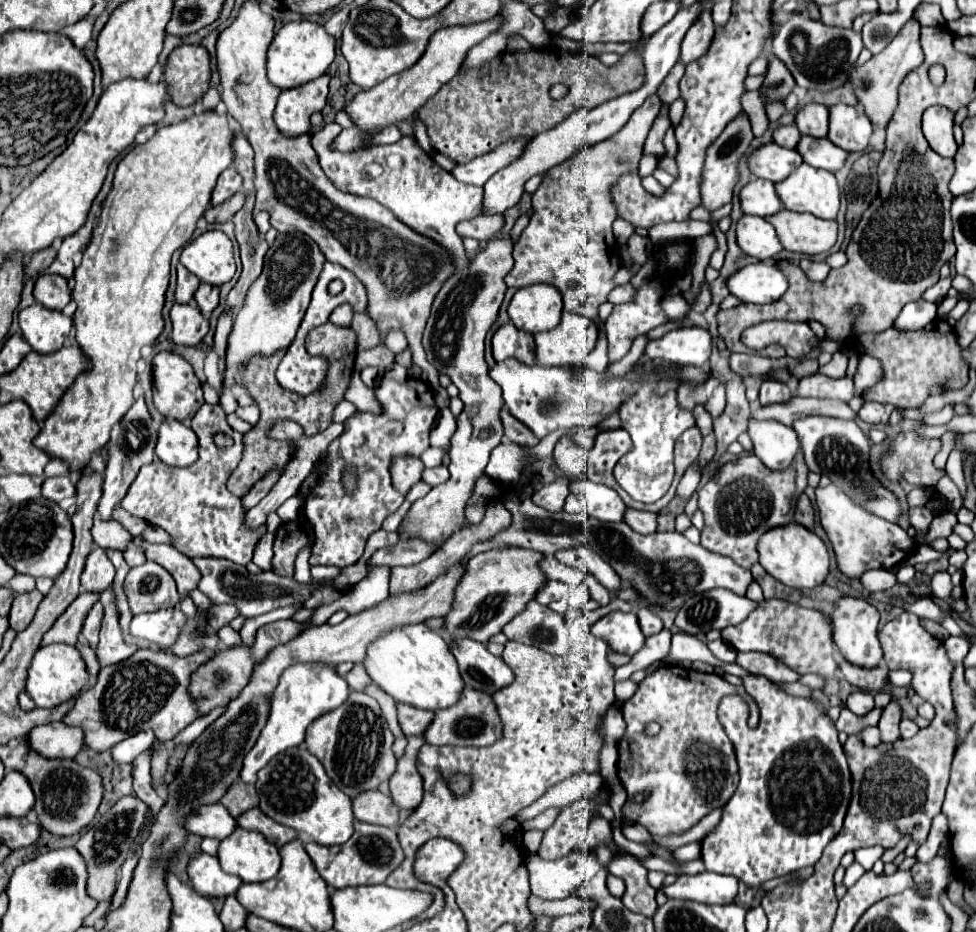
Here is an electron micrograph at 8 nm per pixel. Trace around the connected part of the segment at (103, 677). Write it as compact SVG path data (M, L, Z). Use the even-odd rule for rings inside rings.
M139 648L125 662L101 668L97 682L75 698L73 710L65 714L63 722L79 726L85 732L85 744L91 750L103 752L125 740L133 732L151 728L159 740L177 736L187 724L197 718L197 708L187 694L191 672L209 660L209 652L195 652L189 656L175 656L171 652L155 652Z

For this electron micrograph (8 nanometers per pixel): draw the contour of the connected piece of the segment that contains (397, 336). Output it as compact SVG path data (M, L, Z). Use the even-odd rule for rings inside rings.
M389 330L389 334L385 334L385 346L387 346L391 352L399 354L399 352L407 346L405 334L401 334L401 330Z

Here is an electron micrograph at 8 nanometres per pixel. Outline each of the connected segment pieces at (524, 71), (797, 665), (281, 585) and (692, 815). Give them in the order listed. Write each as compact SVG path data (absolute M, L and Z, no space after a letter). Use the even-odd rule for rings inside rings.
M537 50L527 54L503 52L479 70L461 70L433 98L429 98L417 114L429 128L433 148L445 156L451 156L459 164L465 164L471 158L501 146L501 142L517 136L533 138L545 130L551 130L579 108L597 108L613 98L619 98L621 94L639 90L643 82L645 68L635 50L623 54L621 60L609 66L603 74L599 72L599 60L587 54ZM557 82L569 86L569 94L563 100L553 100L549 96L549 88Z
M771 598L763 600L745 622L737 626L727 626L721 630L721 636L739 652L765 652L783 664L787 664L797 674L817 674L825 680L823 694L839 694L841 684L837 678L839 664L833 658L833 622L819 610L805 608L787 600Z
M193 558L193 564L201 572L199 590L217 606L217 604L233 604L243 616L259 616L267 614L279 606L293 604L297 600L307 600L315 586L301 588L293 578L283 578L273 572L261 572L261 574L249 574L245 566L237 566L235 562L229 562L225 558Z
M661 666L655 674L647 676L637 692L621 706L623 718L627 722L627 732L623 740L619 742L619 762L617 762L617 776L627 790L627 796L649 792L649 796L643 802L627 802L623 812L643 826L655 836L673 836L683 834L691 826L695 826L705 814L709 814L713 808L725 806L725 802L733 796L737 788L737 760L733 752L733 744L729 742L719 718L717 718L717 706L723 696L743 696L749 706L749 726L757 726L759 712L753 702L753 698L747 698L747 692L743 686L733 686L727 680L723 680L717 674L705 674L683 666ZM649 722L659 722L661 734L647 736L645 728Z

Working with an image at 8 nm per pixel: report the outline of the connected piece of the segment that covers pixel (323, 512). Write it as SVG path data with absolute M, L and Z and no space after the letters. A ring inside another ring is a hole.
M383 376L379 386L375 386L375 398L381 404L381 414L357 410L353 416L349 416L343 422L345 432L329 444L319 470L313 470L311 476L305 478L305 484L301 484L299 492L305 500L303 512L315 528L315 546L309 558L311 564L339 568L355 564L363 554L369 534L379 530L383 520L403 504L405 498L401 498L401 494L391 486L389 466L399 456L421 456L427 450L433 414L439 414L433 394L431 406L427 406L419 398L417 386L429 390L429 386L417 378L393 380ZM343 462L355 464L359 472L357 490L349 496L343 496L341 486Z

